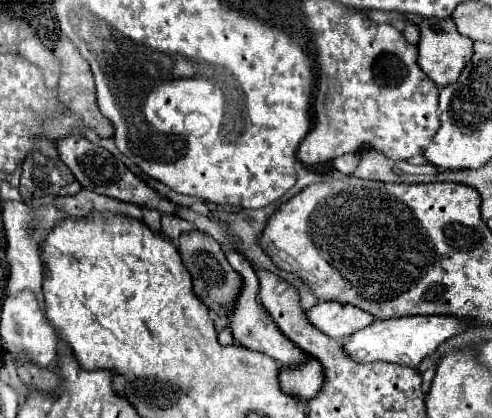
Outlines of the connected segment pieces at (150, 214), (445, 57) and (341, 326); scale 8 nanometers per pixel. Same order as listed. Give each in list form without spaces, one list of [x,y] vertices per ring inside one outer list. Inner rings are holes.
[[[142,207],[142,211],[144,211],[144,223],[148,225],[148,229],[150,231],[154,231],[154,233],[162,233],[160,231],[160,211],[154,211],[154,209],[146,209],[146,207]]]
[[[424,19],[420,25],[420,43],[418,43],[418,65],[420,69],[438,85],[446,87],[456,83],[462,69],[472,59],[472,39],[466,39],[456,31],[452,19]]]
[[[332,301],[316,303],[316,307],[306,311],[306,319],[324,335],[336,341],[350,337],[354,331],[368,327],[374,321],[370,313],[364,313],[354,305],[332,303]]]

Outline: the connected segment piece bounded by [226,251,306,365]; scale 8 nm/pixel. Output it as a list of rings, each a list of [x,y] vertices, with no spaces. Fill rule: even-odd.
[[[226,251],[228,253],[228,261],[230,265],[242,275],[244,279],[244,287],[242,287],[242,293],[236,301],[236,311],[234,315],[228,319],[230,327],[232,327],[232,333],[234,333],[234,339],[240,341],[242,347],[248,347],[248,349],[254,349],[254,351],[260,351],[260,353],[266,353],[270,355],[272,359],[280,361],[280,363],[300,363],[304,359],[304,351],[300,347],[296,347],[288,337],[284,337],[280,333],[280,329],[276,327],[276,323],[268,317],[268,313],[264,311],[264,307],[258,303],[258,277],[252,269],[252,265],[238,253],[238,251]]]

